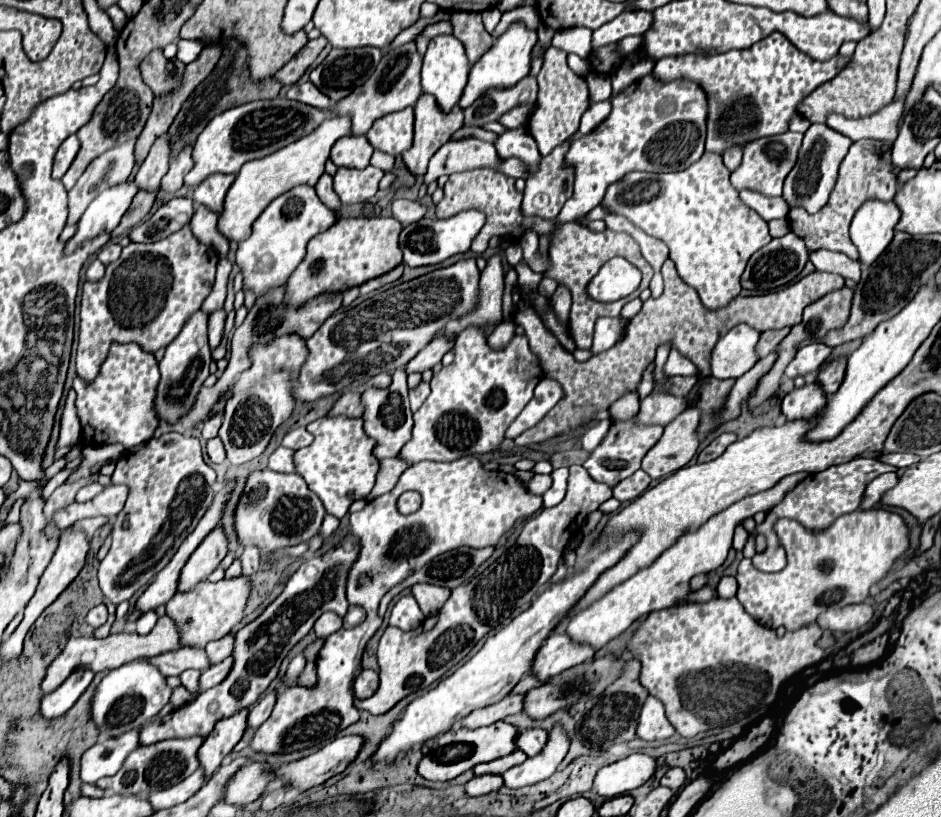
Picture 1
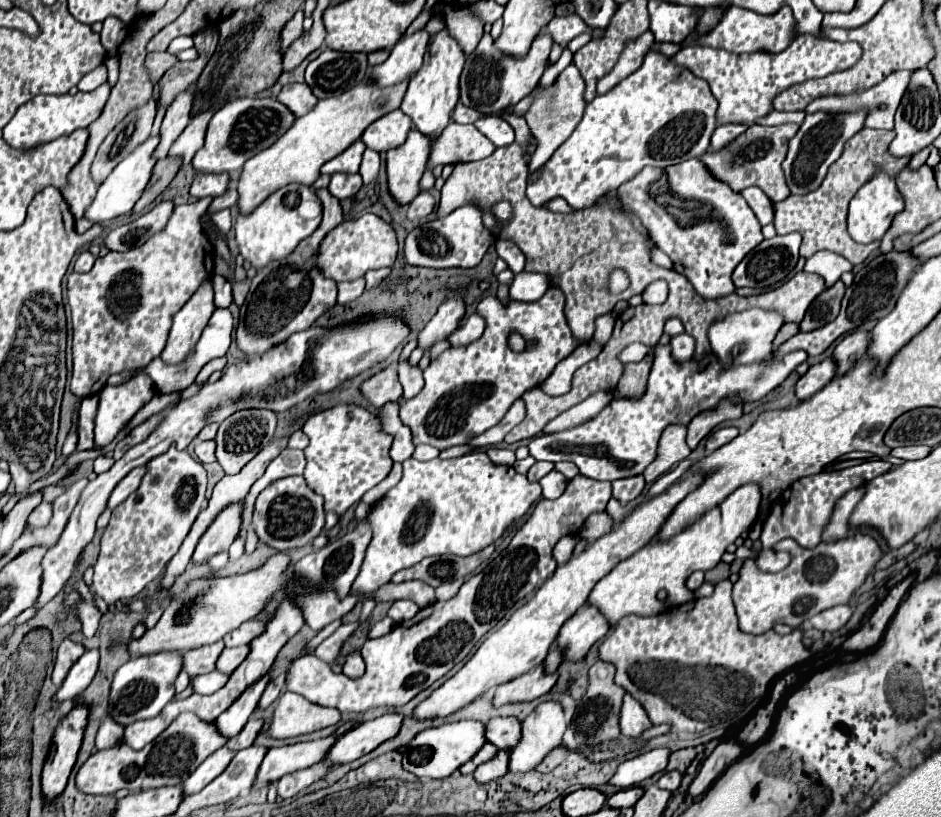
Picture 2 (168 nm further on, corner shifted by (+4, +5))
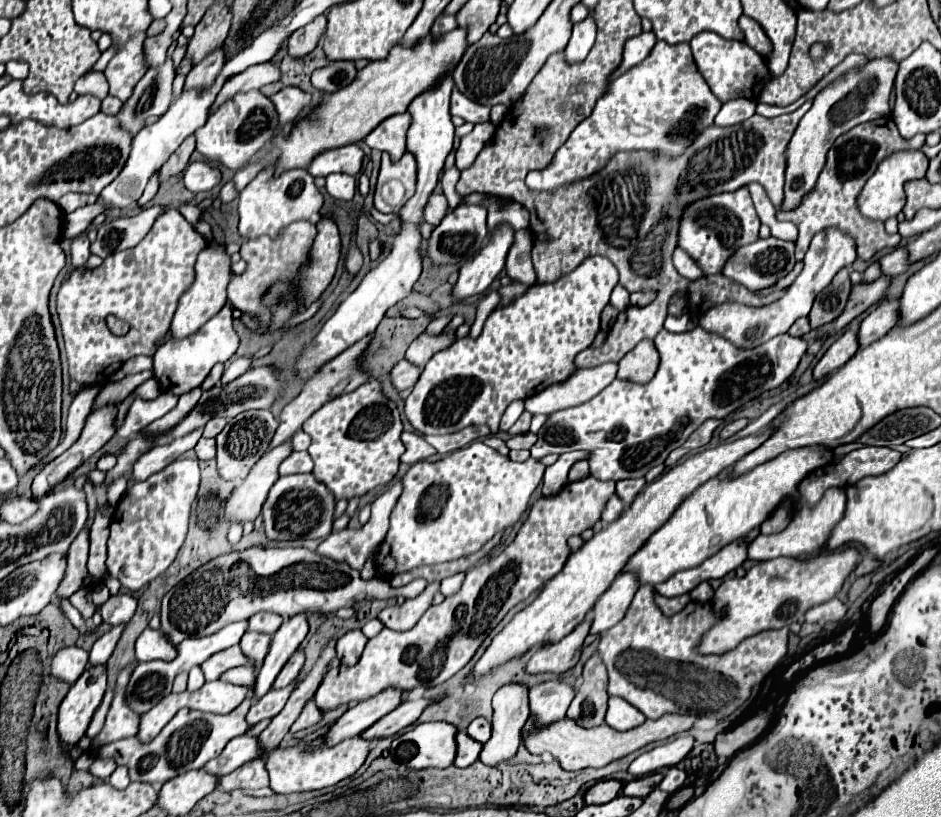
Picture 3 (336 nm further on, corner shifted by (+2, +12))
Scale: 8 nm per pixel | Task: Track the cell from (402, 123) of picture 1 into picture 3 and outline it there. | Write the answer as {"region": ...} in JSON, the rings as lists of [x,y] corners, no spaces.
{"region":[[[394,114],[386,120],[382,120],[366,138],[364,142],[370,148],[388,152],[392,160],[400,160],[400,156],[406,150],[406,128],[410,126],[410,114]]]}

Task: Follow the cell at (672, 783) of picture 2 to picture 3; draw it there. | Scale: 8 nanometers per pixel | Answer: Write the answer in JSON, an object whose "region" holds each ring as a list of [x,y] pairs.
{"region":[[[672,766],[672,768],[666,770],[666,774],[664,774],[662,782],[658,784],[658,788],[664,790],[664,792],[668,792],[668,794],[672,794],[672,792],[676,792],[682,786],[684,780],[686,780],[686,772],[680,770],[680,768],[676,768],[676,766]]]}

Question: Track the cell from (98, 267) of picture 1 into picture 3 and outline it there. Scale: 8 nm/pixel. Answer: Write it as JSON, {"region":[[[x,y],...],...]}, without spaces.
{"region":[[[82,234],[82,236],[78,236],[78,238],[72,242],[70,260],[72,260],[72,266],[82,268],[82,266],[86,266],[88,258],[90,258],[90,240]]]}

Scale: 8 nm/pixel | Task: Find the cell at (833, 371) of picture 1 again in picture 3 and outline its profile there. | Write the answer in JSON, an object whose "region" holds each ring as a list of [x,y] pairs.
{"region":[[[882,302],[874,312],[870,312],[860,328],[858,328],[858,342],[860,346],[868,346],[880,340],[898,320],[898,302]]]}

